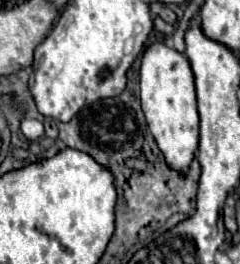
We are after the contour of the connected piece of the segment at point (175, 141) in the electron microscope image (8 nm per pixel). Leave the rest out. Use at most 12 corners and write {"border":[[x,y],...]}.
{"border":[[185,54],[141,56],[141,106],[167,164],[185,172],[199,112]]}

